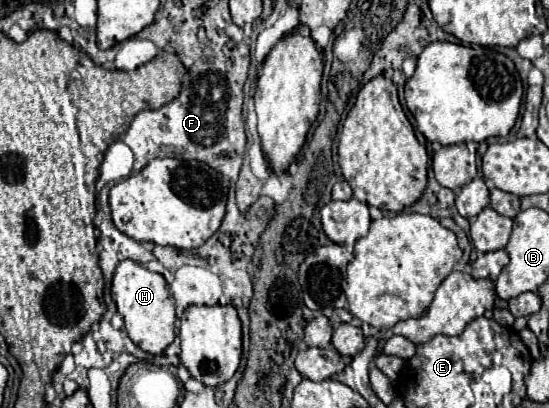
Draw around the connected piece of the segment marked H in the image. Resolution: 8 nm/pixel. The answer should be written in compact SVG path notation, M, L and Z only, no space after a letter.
M125 260L117 266L111 286L117 312L125 320L125 330L129 338L149 354L161 354L175 338L175 304L167 290L167 282L161 274L147 270L145 266Z

